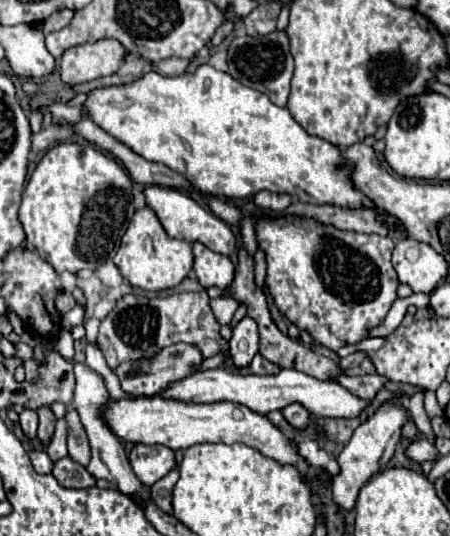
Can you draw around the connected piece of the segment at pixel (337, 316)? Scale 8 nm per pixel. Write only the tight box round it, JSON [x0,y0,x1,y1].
[255,215,397,351]

